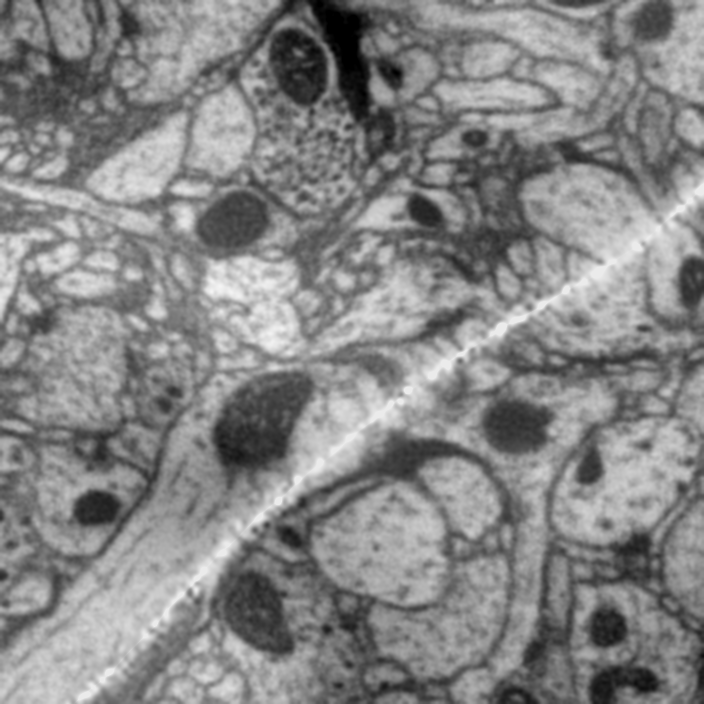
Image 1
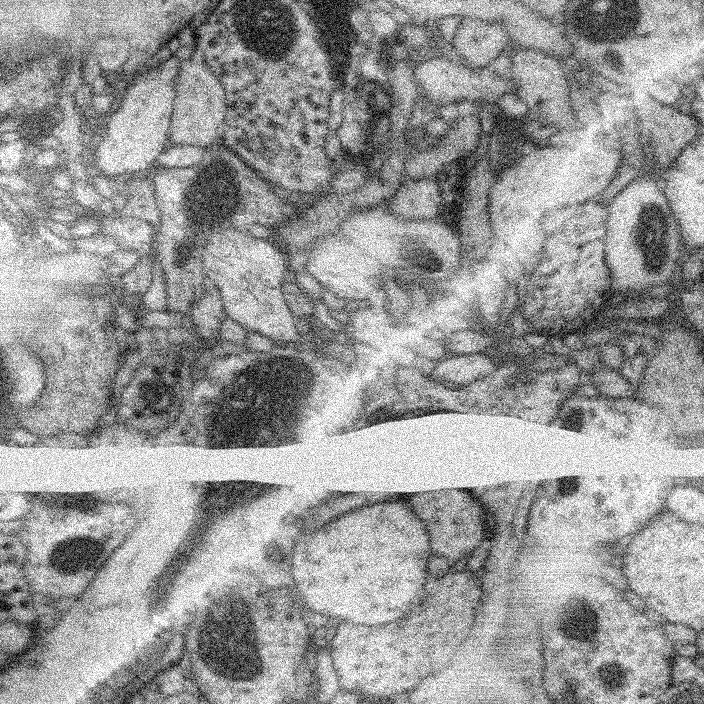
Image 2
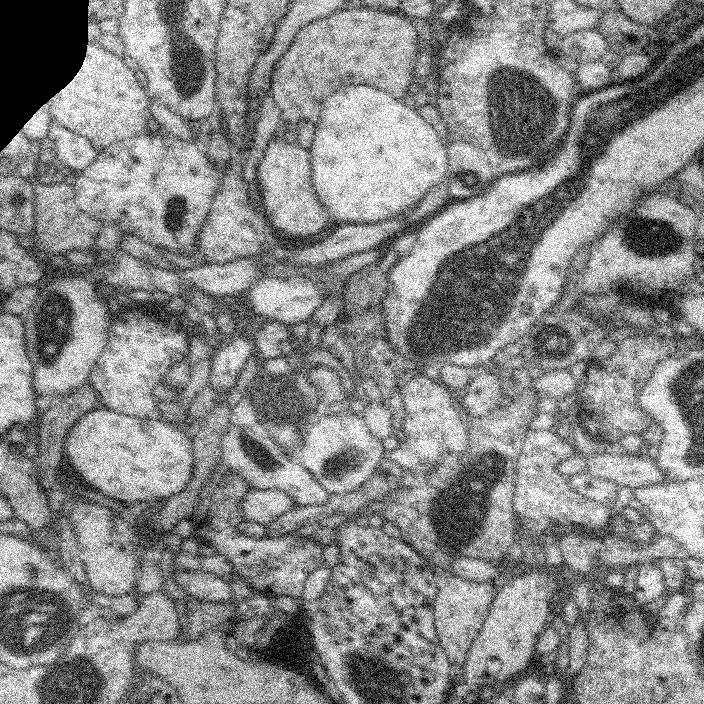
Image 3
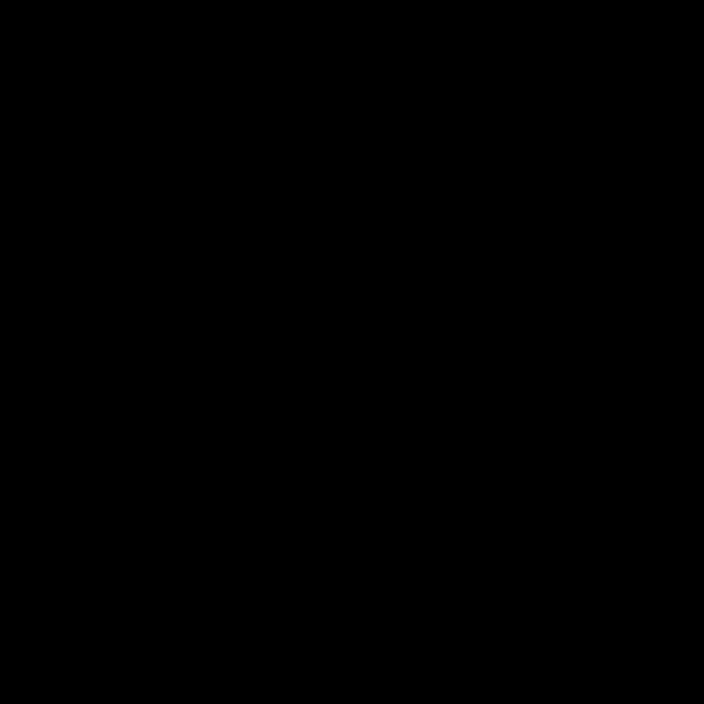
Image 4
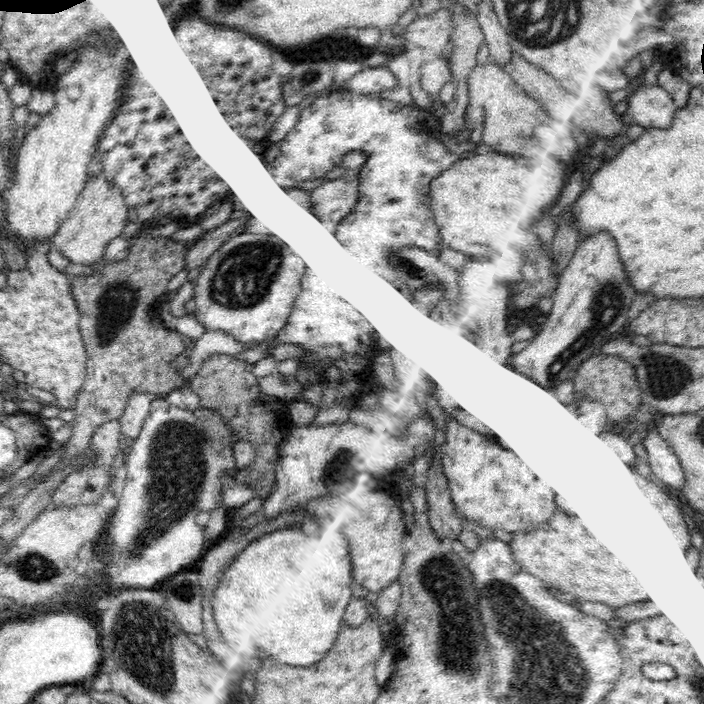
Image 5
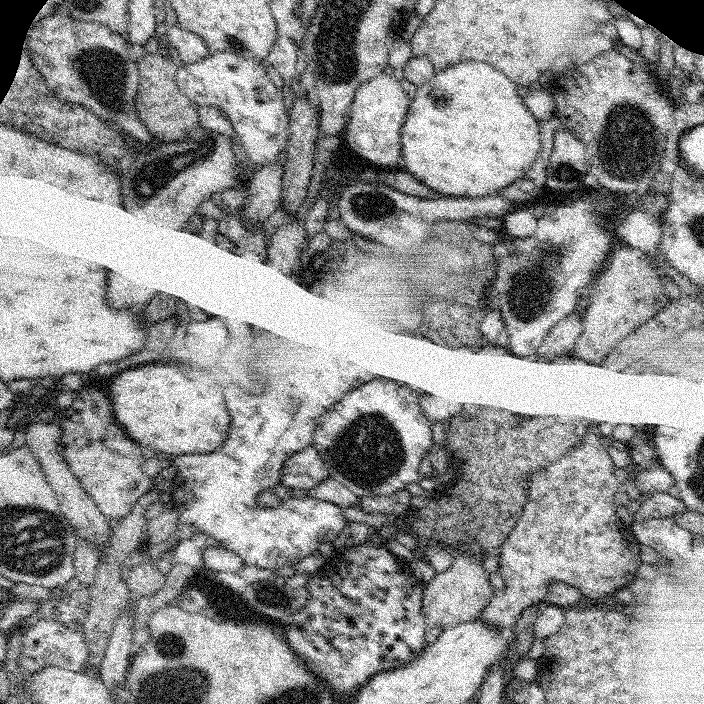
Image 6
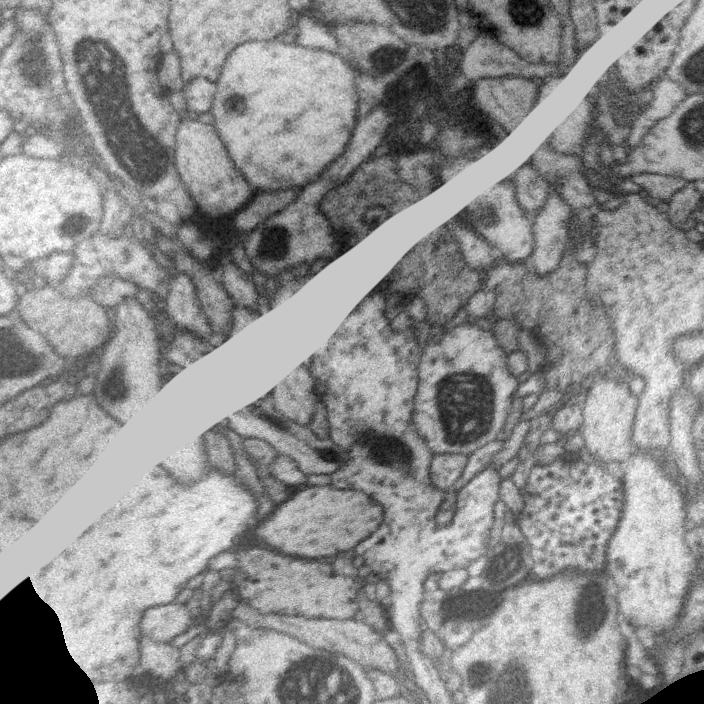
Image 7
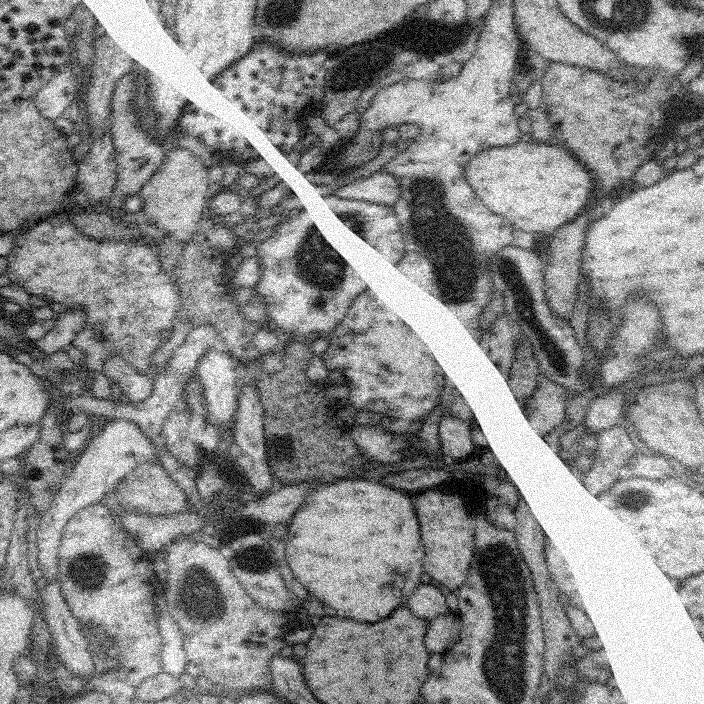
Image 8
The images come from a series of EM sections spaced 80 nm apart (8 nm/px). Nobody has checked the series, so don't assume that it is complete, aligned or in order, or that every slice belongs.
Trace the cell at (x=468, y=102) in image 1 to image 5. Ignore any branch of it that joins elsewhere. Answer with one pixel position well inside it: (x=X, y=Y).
(x=370, y=80)

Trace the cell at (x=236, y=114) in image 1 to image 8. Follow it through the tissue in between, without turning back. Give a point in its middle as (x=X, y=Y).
(x=176, y=195)

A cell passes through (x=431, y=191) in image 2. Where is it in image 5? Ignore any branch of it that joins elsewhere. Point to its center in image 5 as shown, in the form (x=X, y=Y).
(x=333, y=200)

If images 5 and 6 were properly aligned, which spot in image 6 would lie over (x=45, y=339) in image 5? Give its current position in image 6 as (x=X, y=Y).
(x=564, y=519)

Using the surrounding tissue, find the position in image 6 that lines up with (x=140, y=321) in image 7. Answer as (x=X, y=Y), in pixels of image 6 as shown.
(x=223, y=151)

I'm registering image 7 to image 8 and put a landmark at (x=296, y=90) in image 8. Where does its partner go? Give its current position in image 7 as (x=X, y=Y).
(x=550, y=527)

